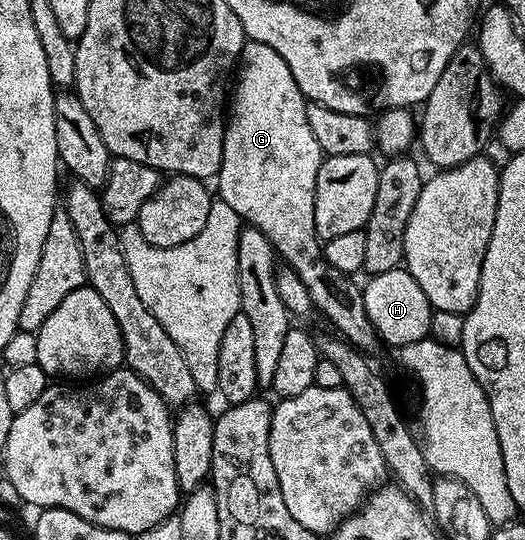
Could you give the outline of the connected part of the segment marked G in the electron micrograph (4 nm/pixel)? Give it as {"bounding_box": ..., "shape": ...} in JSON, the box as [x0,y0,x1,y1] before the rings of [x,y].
{"bounding_box":[217,39,377,353],"shape":[[[247,39],[239,54],[229,114],[223,129],[223,156],[217,176],[218,198],[231,206],[246,224],[261,229],[269,237],[276,256],[293,268],[301,281],[305,281],[312,304],[323,310],[328,321],[336,327],[334,330],[351,347],[371,353],[377,344],[377,336],[365,313],[360,284],[355,284],[354,278],[344,275],[323,258],[321,240],[315,234],[315,186],[325,156],[321,145],[317,145],[317,137],[313,137],[313,129],[309,129],[307,105],[308,100],[304,99],[301,89],[297,89],[297,81],[293,81],[293,73],[289,73],[289,65],[285,65],[281,53],[277,53],[277,49],[269,49],[269,45],[261,45],[261,41]]]}

